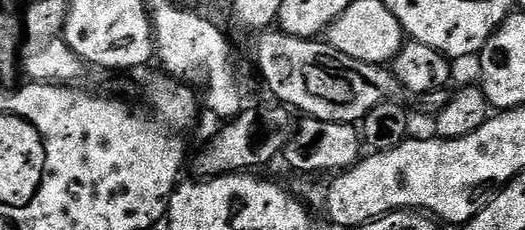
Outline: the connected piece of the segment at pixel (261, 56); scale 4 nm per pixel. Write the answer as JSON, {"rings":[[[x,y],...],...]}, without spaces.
{"rings":[[[281,29],[263,30],[257,37],[256,61],[265,85],[279,104],[290,109],[300,109],[305,116],[314,117],[318,121],[354,125],[361,122],[368,111],[374,110],[376,106],[401,98],[401,85],[389,68],[352,59],[351,56],[336,51],[325,40],[290,36]]]}

